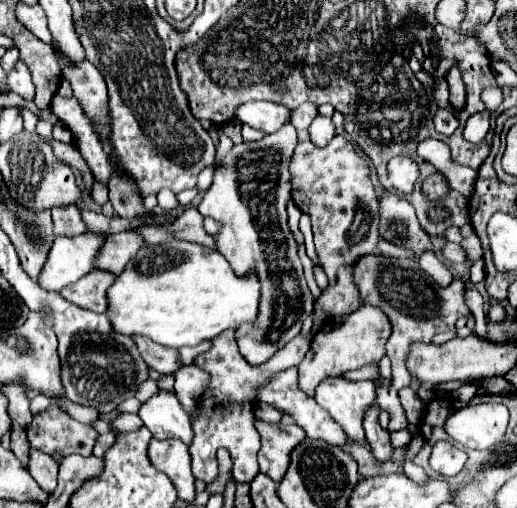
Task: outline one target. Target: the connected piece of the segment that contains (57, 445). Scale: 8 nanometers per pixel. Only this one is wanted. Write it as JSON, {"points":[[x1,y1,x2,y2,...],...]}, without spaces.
{"points":[[47,407,47,411,33,417,31,427,27,427,27,437,33,449,47,455,59,453,67,457,77,453,89,457,99,433,93,425,71,419,65,411,59,411,59,407]]}

